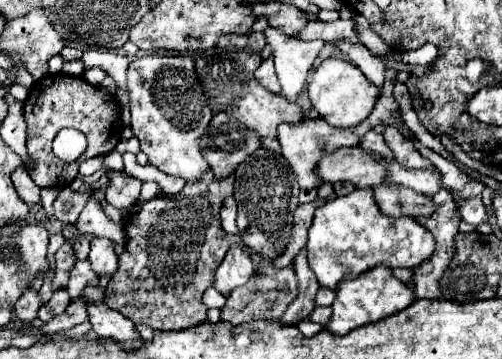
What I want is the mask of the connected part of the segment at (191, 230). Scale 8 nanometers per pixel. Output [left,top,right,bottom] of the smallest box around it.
[107,171,241,331]

